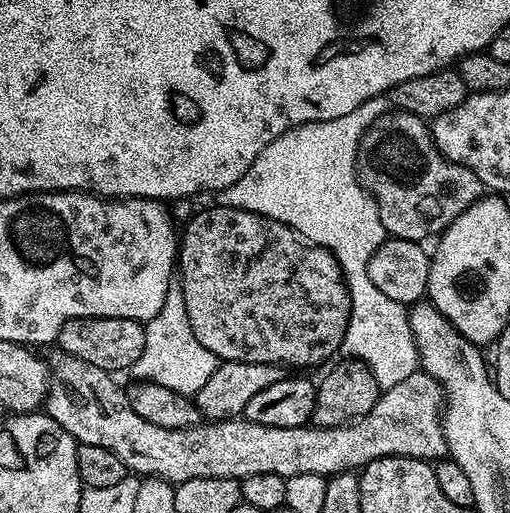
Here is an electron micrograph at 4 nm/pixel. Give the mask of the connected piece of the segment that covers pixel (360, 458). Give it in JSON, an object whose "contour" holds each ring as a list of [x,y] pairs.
{"contour":[[[53,349],[52,355],[47,355],[46,361],[51,373],[64,385],[68,393],[68,410],[51,411],[52,419],[77,443],[98,444],[98,448],[110,448],[128,466],[129,471],[136,476],[161,478],[163,482],[179,484],[186,480],[199,478],[234,478],[258,476],[262,473],[277,474],[283,478],[298,476],[302,472],[314,472],[325,476],[356,472],[370,465],[379,458],[423,458],[425,460],[440,460],[448,454],[448,441],[444,435],[442,407],[444,404],[444,389],[429,374],[417,372],[406,376],[402,384],[387,387],[381,393],[380,399],[366,412],[366,416],[349,422],[346,426],[295,426],[294,428],[274,428],[254,424],[247,420],[229,420],[227,422],[209,421],[207,424],[190,426],[186,430],[171,430],[158,428],[158,424],[150,424],[150,420],[142,420],[134,408],[130,408],[130,400],[123,389],[116,387],[116,382],[109,371],[94,368],[94,364],[86,364],[86,360],[78,360],[78,356],[70,356],[63,350]]]}

